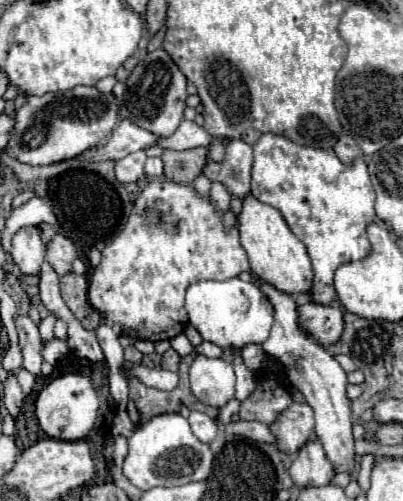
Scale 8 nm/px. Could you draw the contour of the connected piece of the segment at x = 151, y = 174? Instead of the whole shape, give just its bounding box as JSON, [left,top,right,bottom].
[146,158,164,178]

